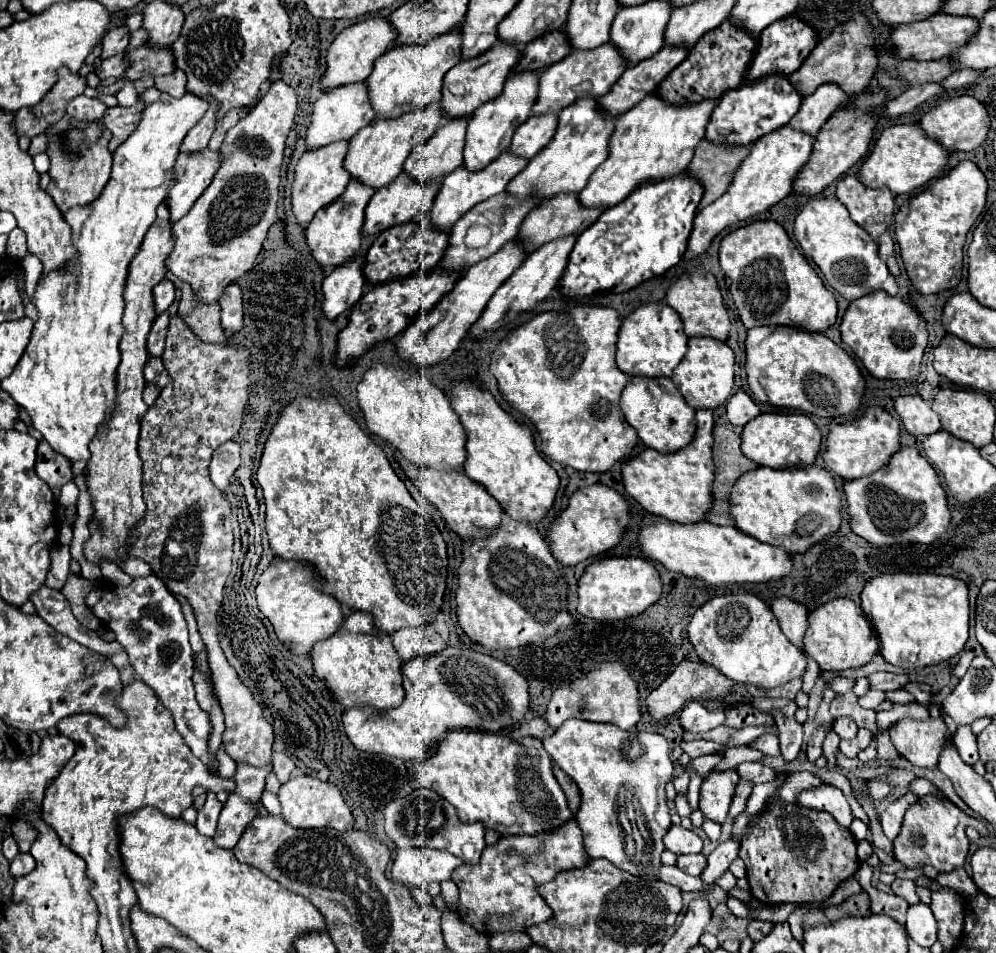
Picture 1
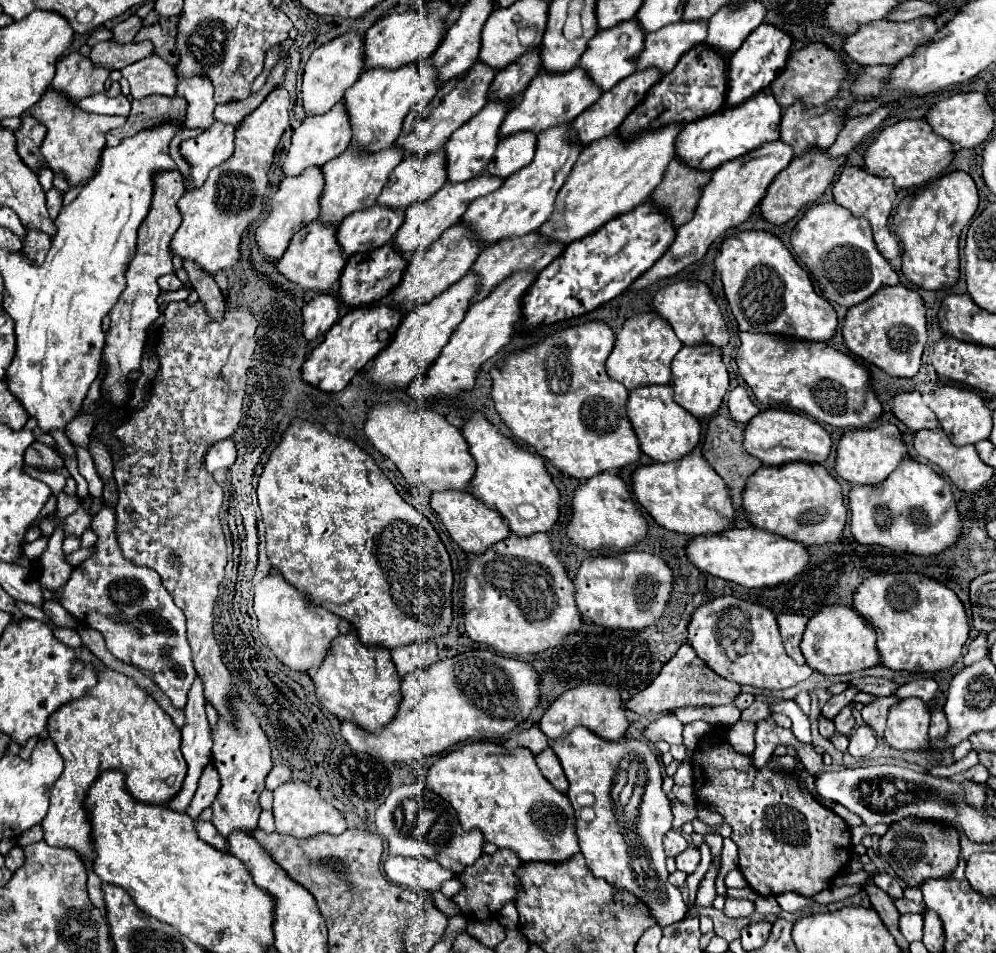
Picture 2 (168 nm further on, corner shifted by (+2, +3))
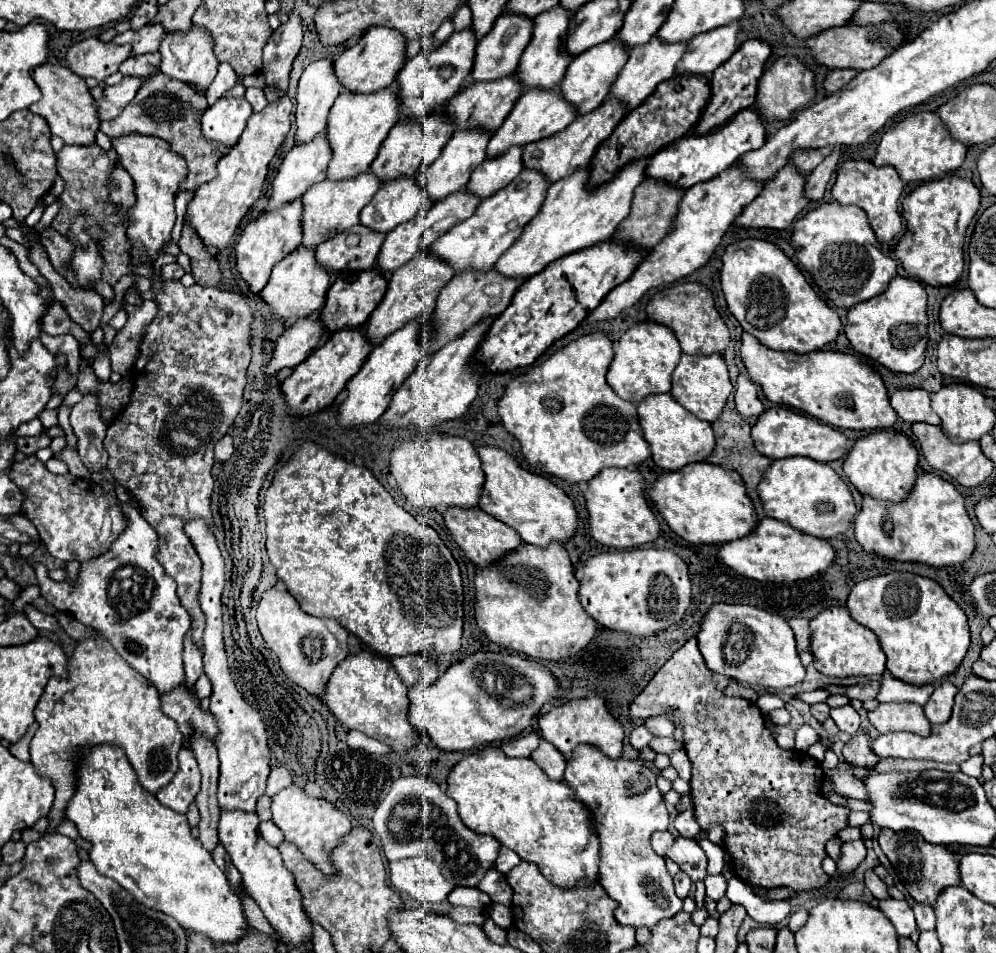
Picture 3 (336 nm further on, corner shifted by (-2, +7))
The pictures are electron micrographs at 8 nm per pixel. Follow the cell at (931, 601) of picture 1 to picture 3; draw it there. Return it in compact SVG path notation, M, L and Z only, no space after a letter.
M890 572L884 576L858 582L848 596L848 610L856 622L868 626L878 636L882 650L888 656L886 668L896 678L910 684L932 684L952 674L960 666L970 646L970 630L968 630L968 618L964 610L944 592L944 588L938 582L918 574Z

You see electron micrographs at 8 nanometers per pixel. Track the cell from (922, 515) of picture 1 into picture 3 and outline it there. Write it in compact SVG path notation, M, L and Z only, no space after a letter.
M920 470L912 490L900 502L882 502L872 496L864 496L862 510L856 516L854 528L856 528L856 540L864 550L876 552L878 556L884 556L884 558L902 560L902 562L922 562L936 568L956 566L966 562L974 550L974 524L966 512L962 494L948 480L944 480L934 472Z

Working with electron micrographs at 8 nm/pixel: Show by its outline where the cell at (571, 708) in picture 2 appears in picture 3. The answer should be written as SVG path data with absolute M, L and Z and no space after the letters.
M594 694L592 698L576 698L576 700L570 700L566 704L554 706L550 712L546 712L544 716L540 716L538 724L540 724L540 732L542 732L544 740L548 740L556 748L560 748L560 752L566 758L572 754L572 750L580 742L588 742L588 744L598 746L610 758L618 758L622 754L624 726L620 724L620 720L616 720L612 716L612 712L608 710L608 704L606 704L604 696L600 696L600 694Z

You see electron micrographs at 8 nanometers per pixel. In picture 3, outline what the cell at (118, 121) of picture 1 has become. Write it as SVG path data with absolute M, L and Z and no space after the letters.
M158 74L156 80L148 80L140 88L136 98L122 110L118 118L102 122L100 130L110 138L120 138L124 134L148 134L166 140L170 148L188 164L188 180L180 190L196 190L200 184L216 176L216 162L226 154L214 142L202 138L198 116L198 112L202 110L206 110L206 98L198 96L190 84Z

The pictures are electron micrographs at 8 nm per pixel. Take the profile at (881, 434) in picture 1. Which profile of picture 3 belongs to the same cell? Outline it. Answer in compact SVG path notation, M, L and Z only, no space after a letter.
M876 430L856 440L850 454L844 460L844 474L858 488L860 494L868 494L876 500L902 500L916 480L918 450L910 438L896 430Z

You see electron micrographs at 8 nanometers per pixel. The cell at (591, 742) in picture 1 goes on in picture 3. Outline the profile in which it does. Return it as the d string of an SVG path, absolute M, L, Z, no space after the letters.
M578 744L568 758L564 780L594 818L600 838L600 884L620 904L614 914L616 920L626 926L652 928L660 920L676 916L684 902L674 892L664 858L652 852L650 844L652 834L666 830L670 822L662 792L656 786L656 772L644 760L612 760L592 744Z

